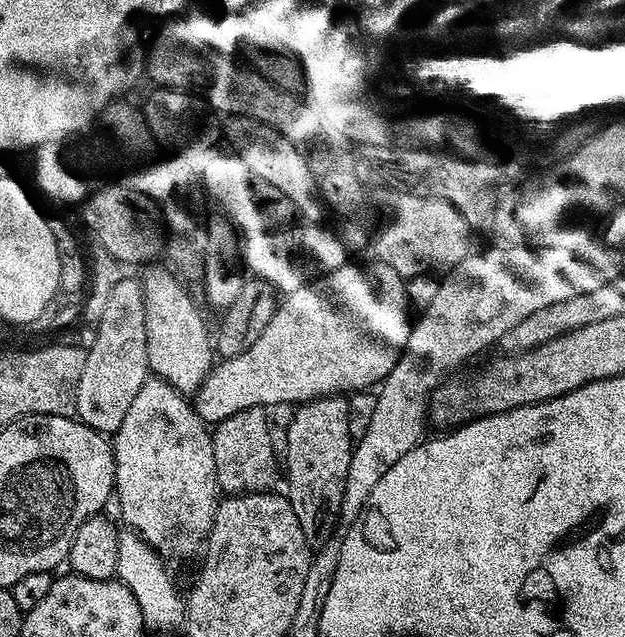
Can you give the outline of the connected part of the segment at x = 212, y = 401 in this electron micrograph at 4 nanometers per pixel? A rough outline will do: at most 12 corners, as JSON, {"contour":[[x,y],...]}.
{"contour":[[342,264],[220,359],[195,413],[374,389],[413,316],[404,278]]}

